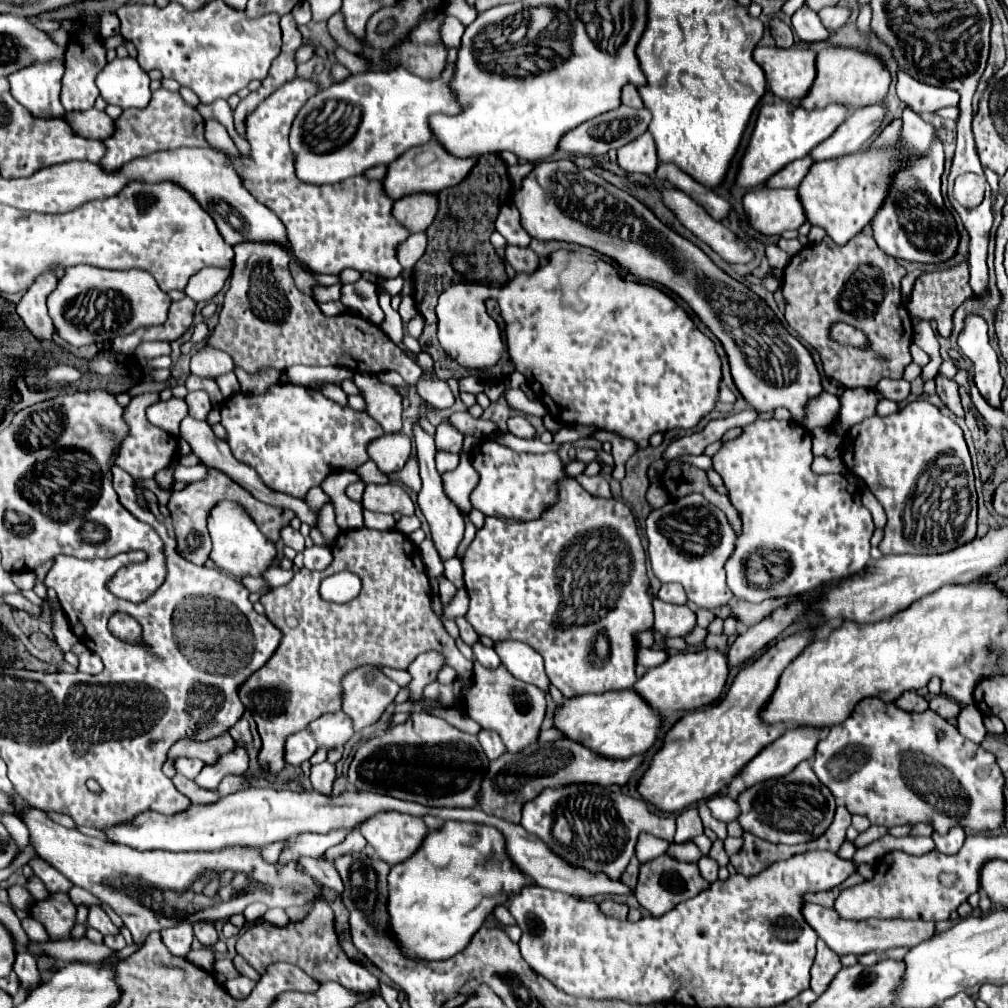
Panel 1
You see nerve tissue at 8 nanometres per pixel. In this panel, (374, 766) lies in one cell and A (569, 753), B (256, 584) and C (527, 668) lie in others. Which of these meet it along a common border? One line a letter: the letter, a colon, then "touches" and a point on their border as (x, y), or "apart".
A: touches (481, 785)
B: apart
C: apart

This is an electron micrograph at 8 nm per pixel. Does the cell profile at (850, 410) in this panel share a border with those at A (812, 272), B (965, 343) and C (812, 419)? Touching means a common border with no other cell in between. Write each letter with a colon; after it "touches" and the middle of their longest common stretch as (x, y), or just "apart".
A: touches (859, 386)
B: apart
C: touches (837, 412)

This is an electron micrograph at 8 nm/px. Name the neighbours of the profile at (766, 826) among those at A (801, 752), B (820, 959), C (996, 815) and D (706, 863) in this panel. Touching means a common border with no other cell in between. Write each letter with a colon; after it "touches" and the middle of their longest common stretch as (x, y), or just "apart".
A: touches (778, 776)
B: apart
C: touches (825, 786)
D: apart

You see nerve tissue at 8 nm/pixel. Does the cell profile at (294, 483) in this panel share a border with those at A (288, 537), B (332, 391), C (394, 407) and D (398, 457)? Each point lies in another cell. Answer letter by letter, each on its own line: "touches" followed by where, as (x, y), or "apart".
A: apart
B: touches (333, 399)
C: touches (376, 421)
D: touches (369, 443)

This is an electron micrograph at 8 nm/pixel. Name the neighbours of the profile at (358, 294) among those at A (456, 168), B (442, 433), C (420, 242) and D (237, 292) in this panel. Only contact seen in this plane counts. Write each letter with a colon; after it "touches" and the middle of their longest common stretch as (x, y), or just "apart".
A: apart
B: apart
C: apart
D: touches (364, 318)

